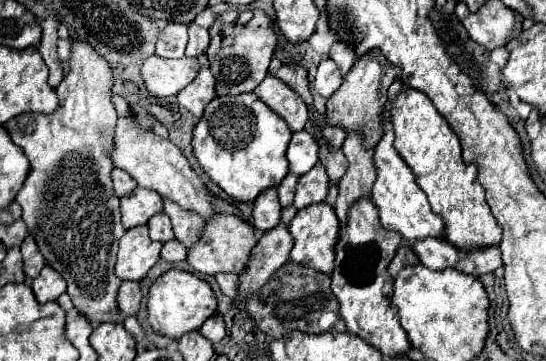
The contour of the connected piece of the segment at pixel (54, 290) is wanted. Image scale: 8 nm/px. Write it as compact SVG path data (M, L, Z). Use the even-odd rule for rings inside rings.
M45 265L37 279L31 281L31 289L39 303L49 303L55 301L61 293L65 293L65 279L53 267Z

